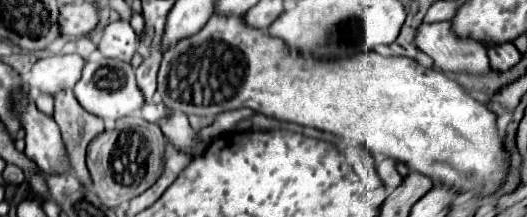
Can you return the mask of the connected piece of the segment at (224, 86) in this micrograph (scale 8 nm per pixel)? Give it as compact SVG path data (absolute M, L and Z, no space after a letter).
M211 16L201 32L175 44L161 60L157 92L165 106L175 112L217 116L225 110L251 108L253 112L277 120L331 132L343 142L367 146L373 156L403 162L409 170L415 170L433 182L441 182L455 192L471 192L477 198L495 194L509 174L511 154L499 140L495 112L471 98L443 72L423 68L413 58L379 56L377 52L365 52L335 62L303 60L303 56L291 56L291 52L287 52L279 40L271 40L265 30L247 28L241 16L239 20L215 20L215 16Z

